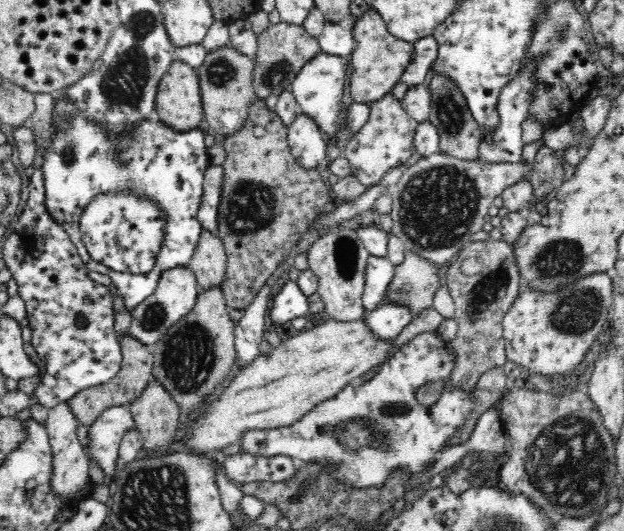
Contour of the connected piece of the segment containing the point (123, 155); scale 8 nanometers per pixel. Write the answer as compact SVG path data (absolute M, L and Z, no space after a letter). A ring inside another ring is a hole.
M53 108L53 112L51 112L51 132L49 132L49 144L43 144L43 146L41 146L41 148L37 148L37 150L41 149L41 154L42 154L42 160L41 162L39 162L39 166L38 168L41 169L41 175L43 175L43 187L45 187L45 207L47 207L47 214L50 218L50 220L53 220L53 223L57 223L57 225L59 225L59 227L61 227L61 229L63 229L63 233L67 233L67 235L69 235L69 239L71 239L71 243L73 243L73 245L75 245L75 248L77 249L77 252L79 253L79 256L81 257L81 261L83 261L83 263L85 263L85 267L87 267L87 270L93 270L95 272L99 272L99 274L105 274L105 276L109 276L109 278L111 279L111 282L117 287L118 290L118 294L120 294L121 296L123 296L123 300L124 300L124 308L126 308L127 310L131 310L132 308L135 308L135 306L137 306L137 304L139 304L139 302L143 302L143 300L145 300L145 298L147 298L147 296L151 296L151 294L153 294L156 286L157 286L157 280L159 280L159 276L161 276L161 272L163 272L163 270L169 270L169 268L175 268L175 266L185 266L187 267L189 264L189 258L191 258L191 256L193 256L193 252L195 252L195 248L197 248L197 242L199 242L199 236L201 234L201 230L203 230L203 227L201 226L201 223L199 222L199 219L197 219L197 210L199 210L199 202L201 202L201 196L203 196L203 176L205 174L205 170L206 168L209 166L209 160L208 160L208 156L206 153L206 146L205 146L205 138L203 137L204 134L204 130L203 127L197 128L195 130L188 130L188 131L176 131L173 130L170 126L167 126L165 124L163 124L161 121L157 120L157 121L153 121L153 120L139 120L139 122L137 122L137 124L133 124L133 126L129 126L129 128L127 128L127 130L119 130L119 132L108 132L108 130L106 130L106 128L104 128L104 123L100 122L100 120L92 120L92 118L88 118L88 116L85 116L84 114L80 114L80 110L73 110L73 114L71 114L71 116L65 116L65 118L63 118L63 120L58 120L58 118L56 118L56 114L54 114L54 108ZM103 193L127 193L131 194L131 195L135 195L135 197L137 197L137 199L147 199L147 201L151 201L151 203L155 203L155 205L161 207L161 209L163 209L163 211L165 211L165 218L163 218L163 221L165 221L165 224L163 224L163 240L161 240L161 246L159 246L159 252L157 252L157 258L155 258L155 264L153 264L153 268L151 268L151 270L149 270L149 272L145 273L145 274L131 274L131 273L120 273L120 272L115 272L105 266L103 266L101 263L97 263L95 261L93 261L93 259L91 259L91 257L89 256L89 253L87 253L87 249L85 248L85 245L83 244L83 241L81 240L81 236L82 236L82 232L80 229L80 214L83 212L83 210L85 210L85 207L96 197L99 196L100 194Z

